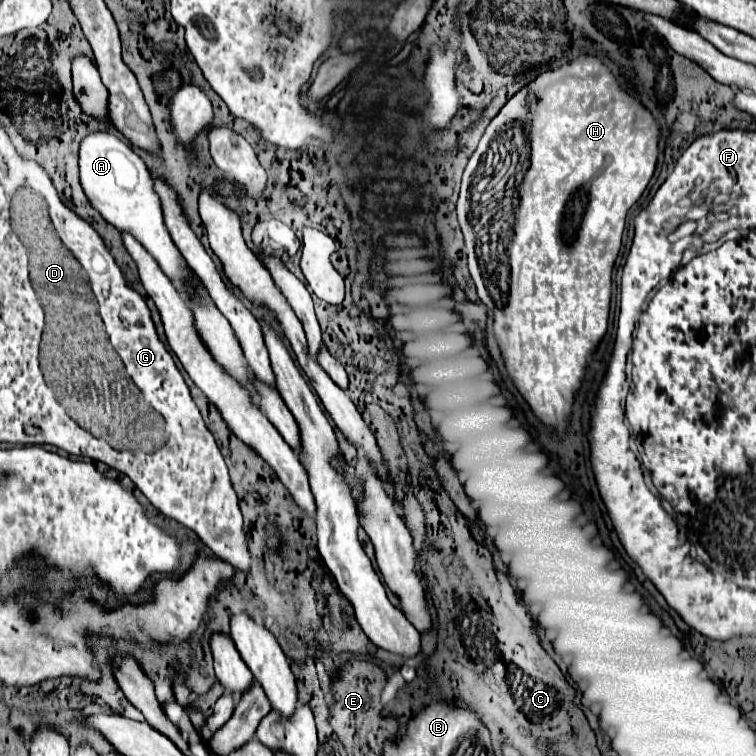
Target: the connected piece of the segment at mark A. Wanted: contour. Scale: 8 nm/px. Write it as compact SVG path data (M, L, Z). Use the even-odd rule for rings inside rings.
M96 132L86 136L80 144L80 184L90 200L92 208L120 232L132 234L146 252L156 260L160 270L168 276L172 286L186 298L194 300L194 288L190 286L190 268L184 256L178 252L176 244L170 238L170 232L164 224L162 202L154 190L152 176L142 162L142 158L128 146L128 142L110 136L106 132Z

